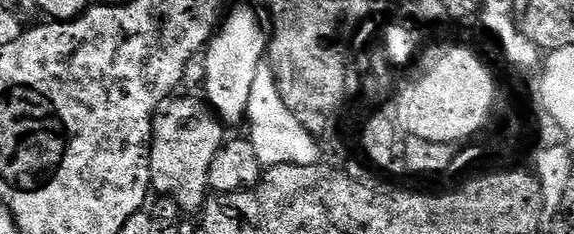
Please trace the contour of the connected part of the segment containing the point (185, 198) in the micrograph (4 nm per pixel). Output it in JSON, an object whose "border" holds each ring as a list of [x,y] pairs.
{"border":[[[175,95],[164,101],[154,115],[154,141],[150,147],[150,187],[162,196],[171,196],[186,212],[197,213],[208,199],[208,170],[212,158],[222,149],[224,135],[217,115],[201,99]]]}

